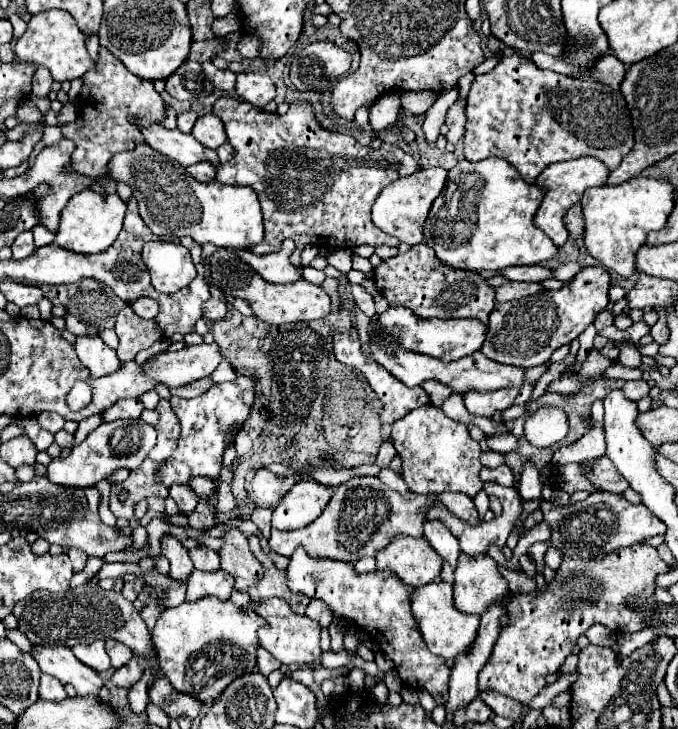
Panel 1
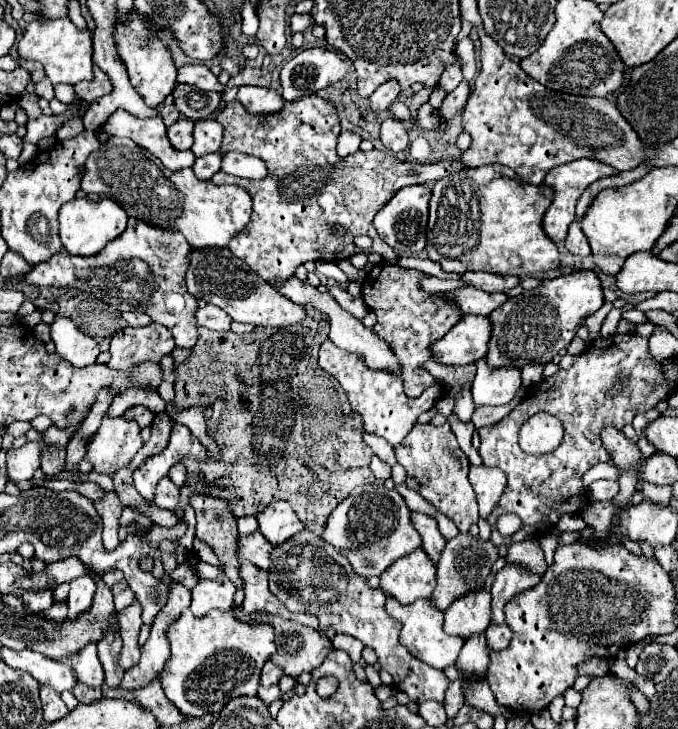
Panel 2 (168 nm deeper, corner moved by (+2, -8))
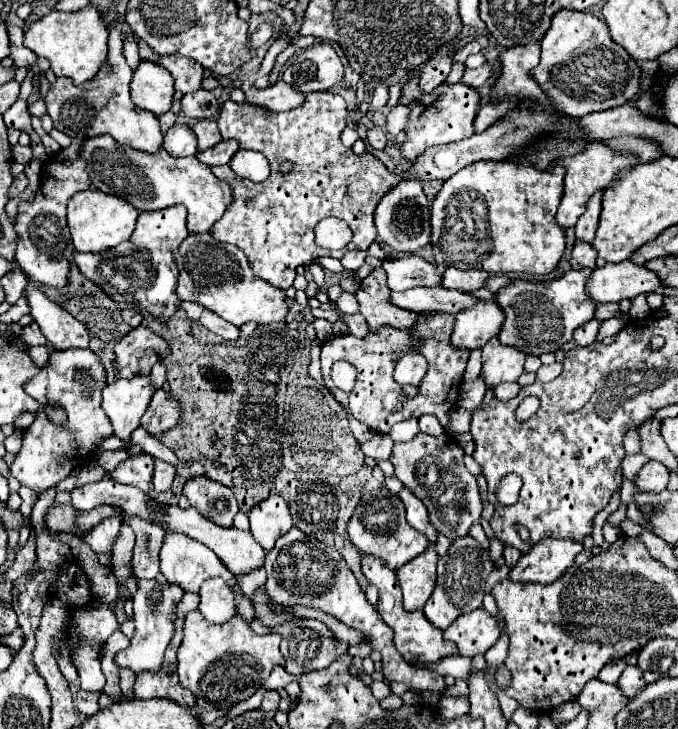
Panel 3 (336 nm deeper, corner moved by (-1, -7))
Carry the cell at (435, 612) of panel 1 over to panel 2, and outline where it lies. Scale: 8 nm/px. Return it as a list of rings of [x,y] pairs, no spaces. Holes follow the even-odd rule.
[[[388,595],[386,597],[386,613],[392,619],[402,623],[400,643],[410,651],[410,655],[414,655],[416,659],[420,659],[420,661],[424,661],[424,663],[428,663],[430,667],[436,667],[436,669],[446,669],[446,667],[456,663],[460,647],[464,643],[462,643],[462,639],[444,633],[444,629],[442,629],[444,615],[440,611],[434,611],[434,607],[430,607],[430,599],[426,599],[426,601],[420,599],[418,603],[412,603],[412,605],[402,605],[394,597]]]

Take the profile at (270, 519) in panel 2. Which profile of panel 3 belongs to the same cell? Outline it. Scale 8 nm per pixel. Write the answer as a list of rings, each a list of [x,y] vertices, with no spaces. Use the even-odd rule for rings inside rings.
[[[269,496],[249,512],[251,534],[269,552],[281,534],[293,528],[289,506],[281,496]]]

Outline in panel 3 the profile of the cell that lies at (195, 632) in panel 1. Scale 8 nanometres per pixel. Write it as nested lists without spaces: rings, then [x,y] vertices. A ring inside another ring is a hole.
[[[199,610],[189,612],[183,624],[183,642],[179,646],[177,660],[181,686],[191,690],[197,698],[193,710],[227,710],[233,704],[253,696],[269,676],[271,668],[283,664],[279,642],[281,636],[275,632],[265,636],[255,634],[249,628],[249,622],[241,616],[233,616],[225,624],[211,624]]]

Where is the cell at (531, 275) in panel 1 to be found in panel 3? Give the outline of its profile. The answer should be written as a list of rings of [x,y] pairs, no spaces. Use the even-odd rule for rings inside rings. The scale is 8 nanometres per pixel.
[[[447,268],[443,274],[443,286],[455,288],[461,292],[481,290],[485,282],[489,280],[489,272],[485,270],[459,270],[459,268]]]

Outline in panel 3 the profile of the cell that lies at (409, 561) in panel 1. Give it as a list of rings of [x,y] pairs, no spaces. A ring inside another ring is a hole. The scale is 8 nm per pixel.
[[[429,546],[423,554],[409,560],[405,566],[401,566],[395,574],[399,580],[399,586],[403,590],[403,604],[405,610],[421,610],[431,596],[437,580],[437,552],[433,546]]]

